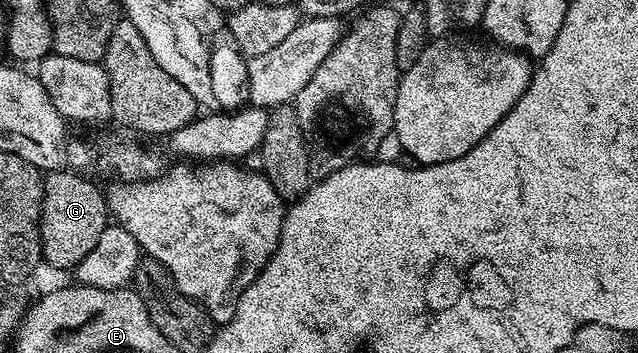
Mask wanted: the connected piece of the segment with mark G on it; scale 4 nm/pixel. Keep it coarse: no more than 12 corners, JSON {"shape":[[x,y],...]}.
{"shape":[[81,172],[43,176],[42,258],[73,270],[108,224]]}

